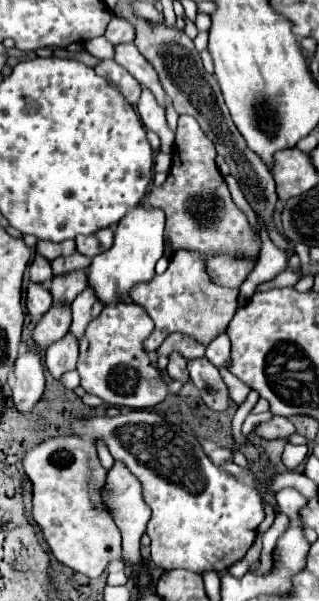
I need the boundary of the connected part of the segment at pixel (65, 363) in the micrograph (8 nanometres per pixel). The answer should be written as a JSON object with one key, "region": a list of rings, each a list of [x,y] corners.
{"region":[[[71,332],[67,336],[63,336],[63,340],[57,340],[55,344],[51,344],[51,348],[47,348],[45,352],[45,364],[49,368],[49,372],[53,374],[53,378],[59,380],[59,376],[67,370],[75,370],[77,364],[77,340],[75,336],[71,336]]]}

